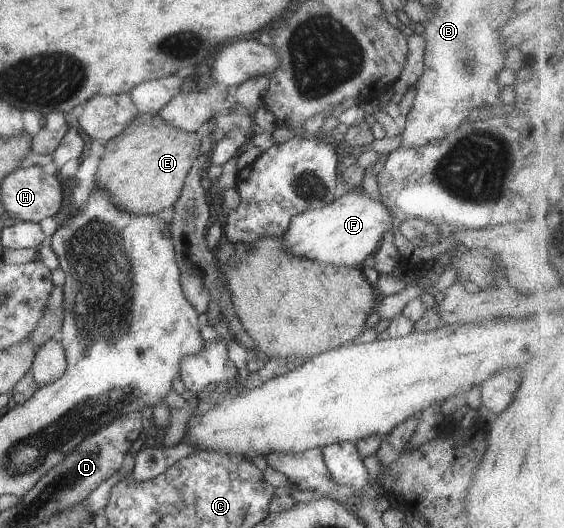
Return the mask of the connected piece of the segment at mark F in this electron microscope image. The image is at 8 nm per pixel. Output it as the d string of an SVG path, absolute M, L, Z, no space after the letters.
M361 189L339 193L336 200L318 210L293 216L282 237L282 251L330 266L357 267L380 246L381 238L392 228L392 213L381 201L374 201Z

